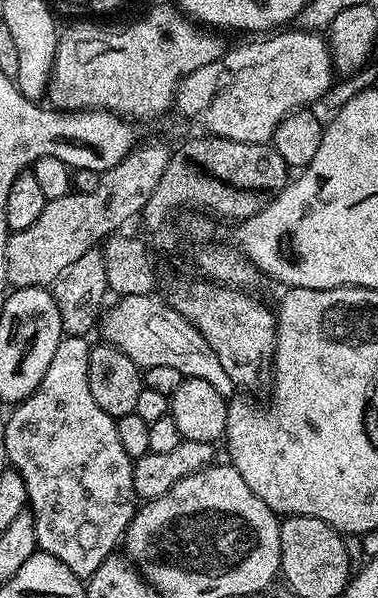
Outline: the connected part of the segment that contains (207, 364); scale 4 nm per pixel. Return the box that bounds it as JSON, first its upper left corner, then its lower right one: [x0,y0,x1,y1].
[100,294,235,395]

